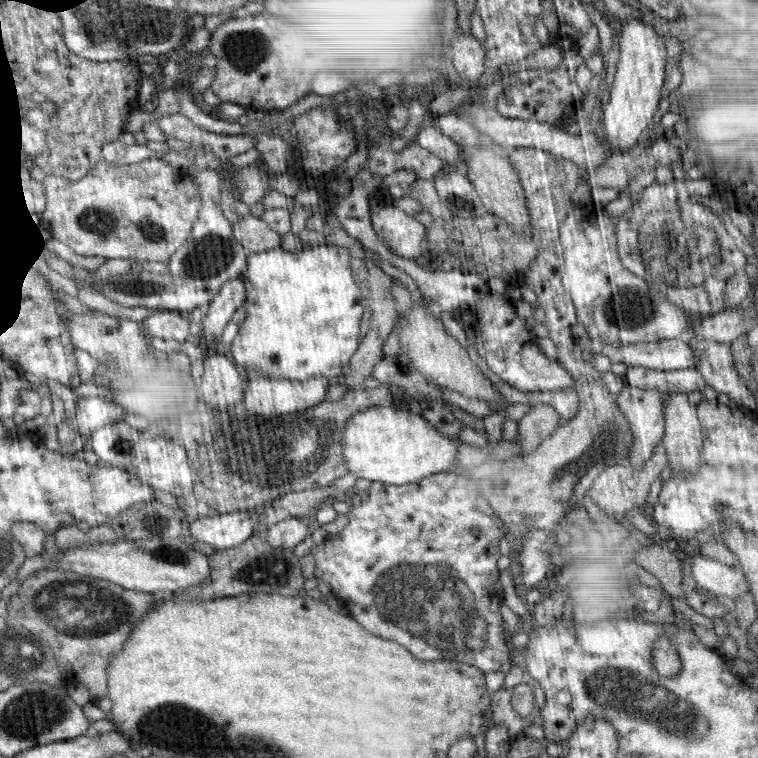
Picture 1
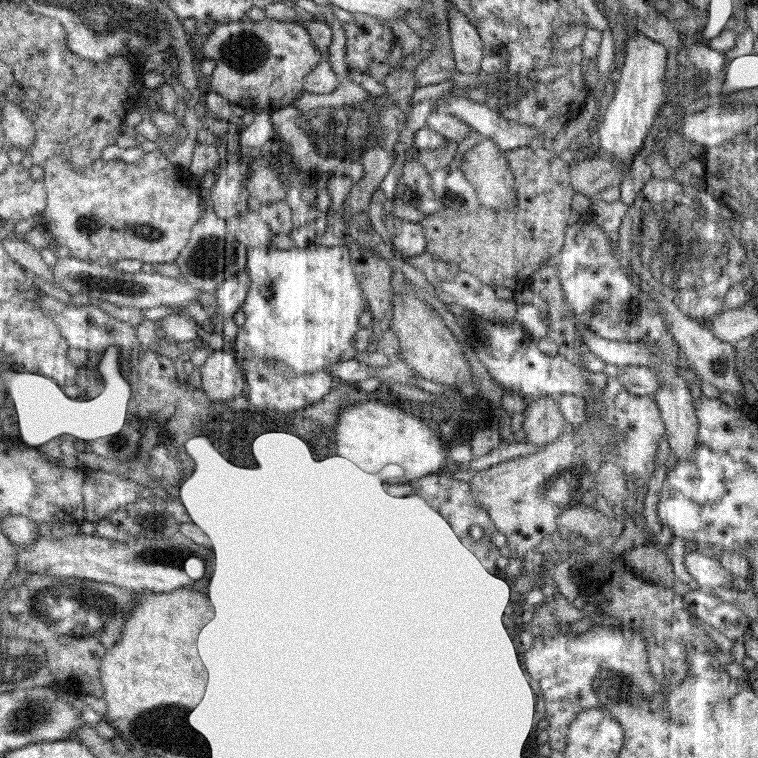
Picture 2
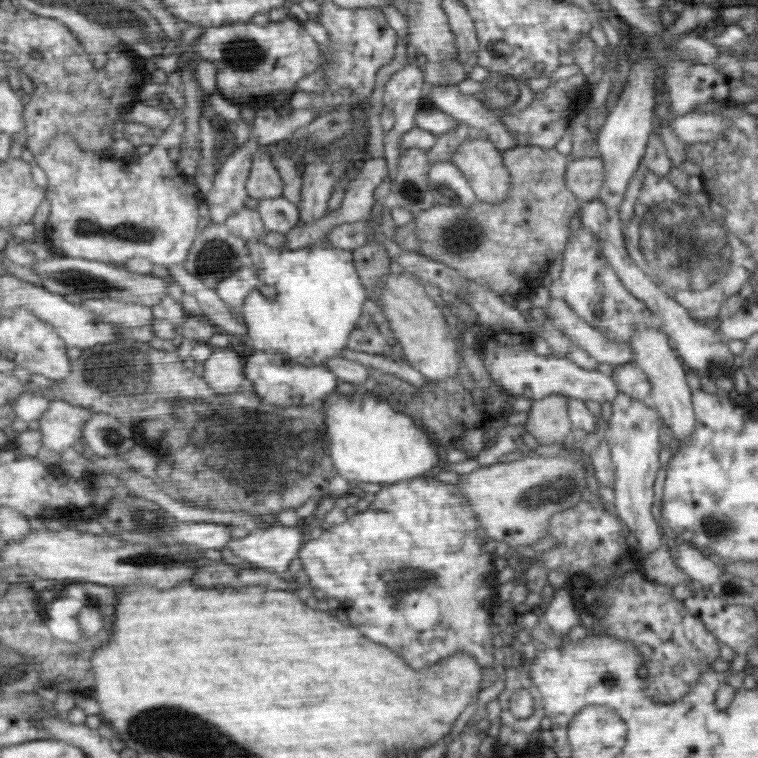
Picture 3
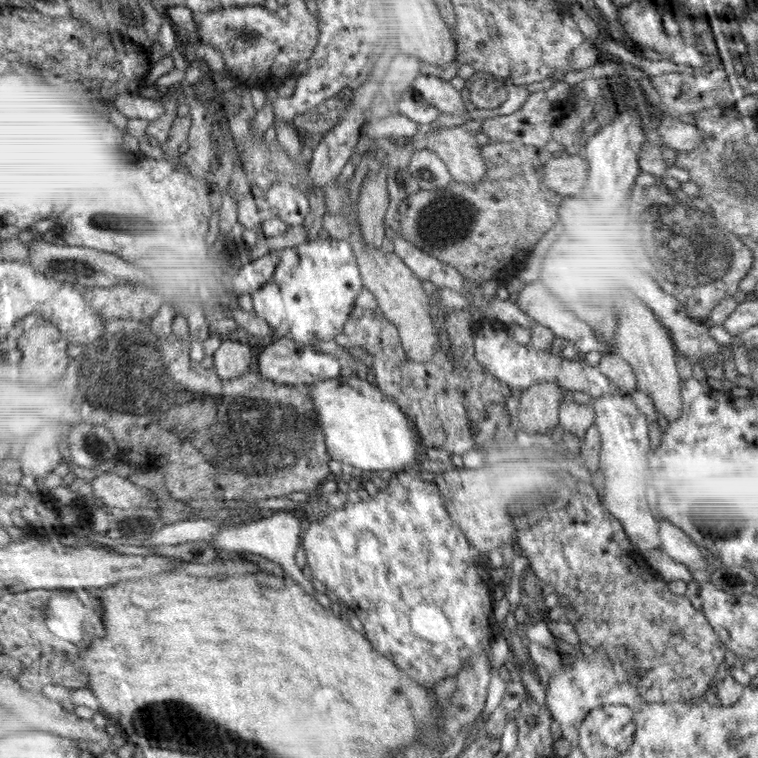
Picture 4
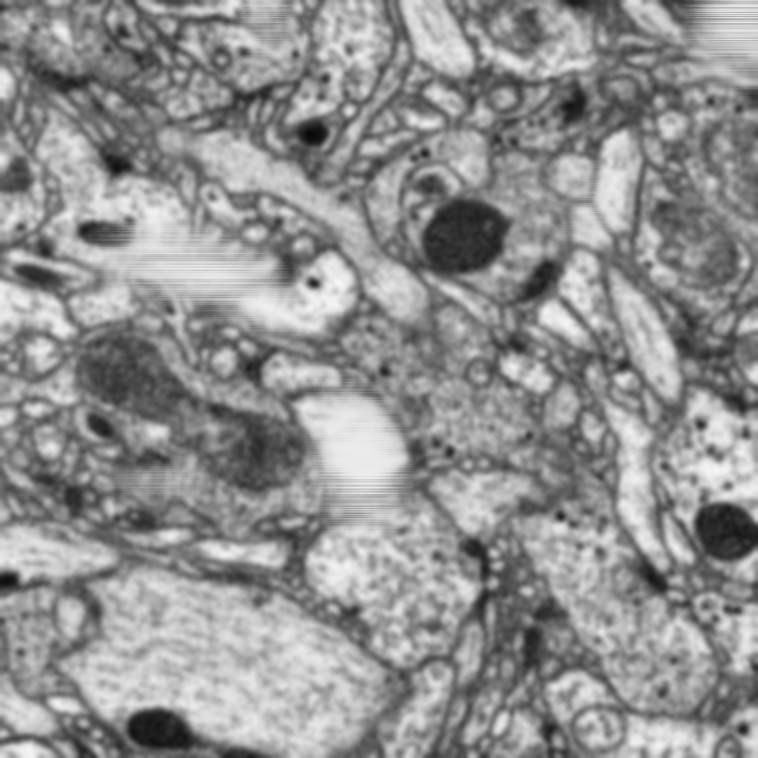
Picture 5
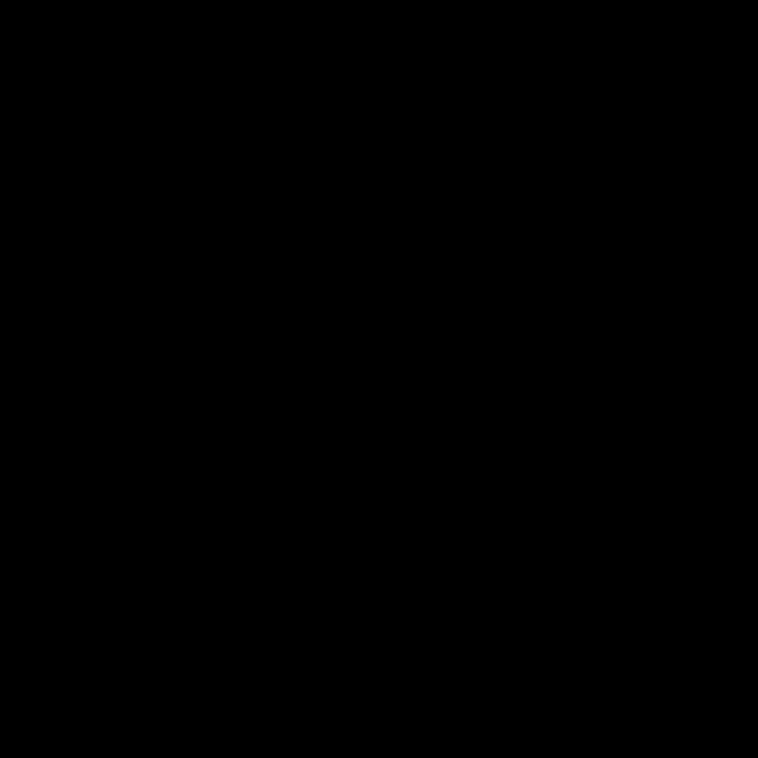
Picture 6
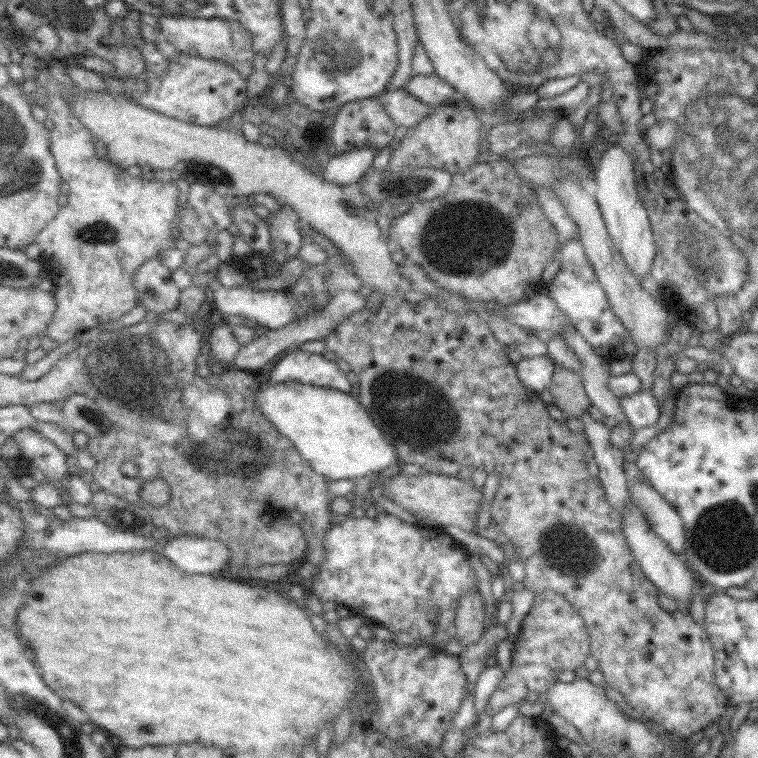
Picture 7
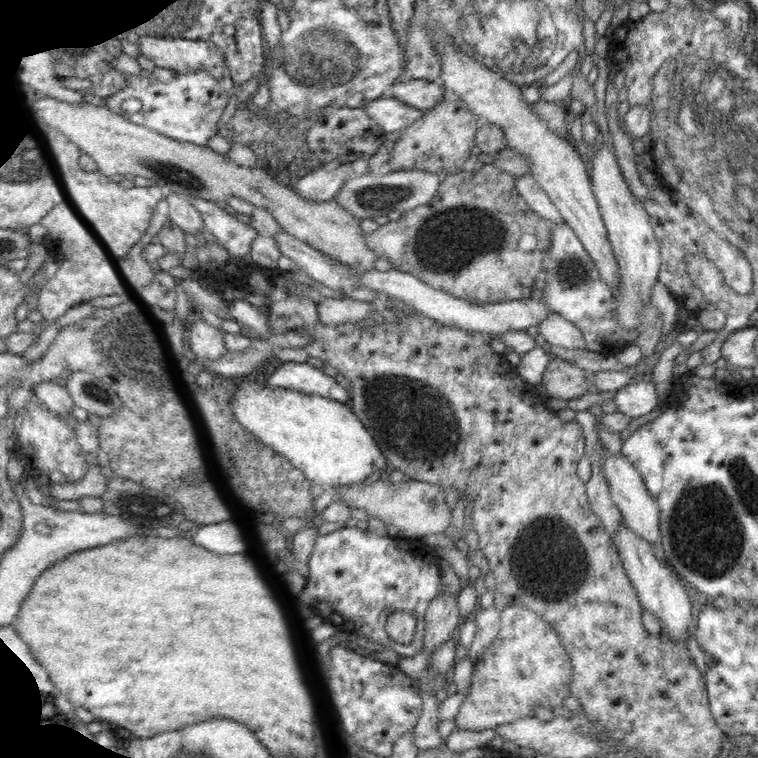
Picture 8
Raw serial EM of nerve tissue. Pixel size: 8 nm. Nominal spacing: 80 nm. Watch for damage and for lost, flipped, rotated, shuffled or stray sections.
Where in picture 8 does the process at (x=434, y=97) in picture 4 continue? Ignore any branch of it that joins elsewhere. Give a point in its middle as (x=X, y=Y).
(x=423, y=95)

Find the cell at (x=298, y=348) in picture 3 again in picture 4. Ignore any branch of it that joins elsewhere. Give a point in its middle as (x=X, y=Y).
(x=314, y=290)

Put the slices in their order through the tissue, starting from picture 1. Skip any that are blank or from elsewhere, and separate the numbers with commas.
1, 2, 3, 4, 5, 7, 8

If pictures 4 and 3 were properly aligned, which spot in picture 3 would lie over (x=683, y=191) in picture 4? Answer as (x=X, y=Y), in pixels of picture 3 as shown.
(x=686, y=187)

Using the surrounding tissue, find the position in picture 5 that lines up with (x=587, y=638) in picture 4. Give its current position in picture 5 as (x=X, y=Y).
(x=582, y=635)

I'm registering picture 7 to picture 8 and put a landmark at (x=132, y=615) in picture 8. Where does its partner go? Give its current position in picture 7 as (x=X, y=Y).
(x=116, y=624)

